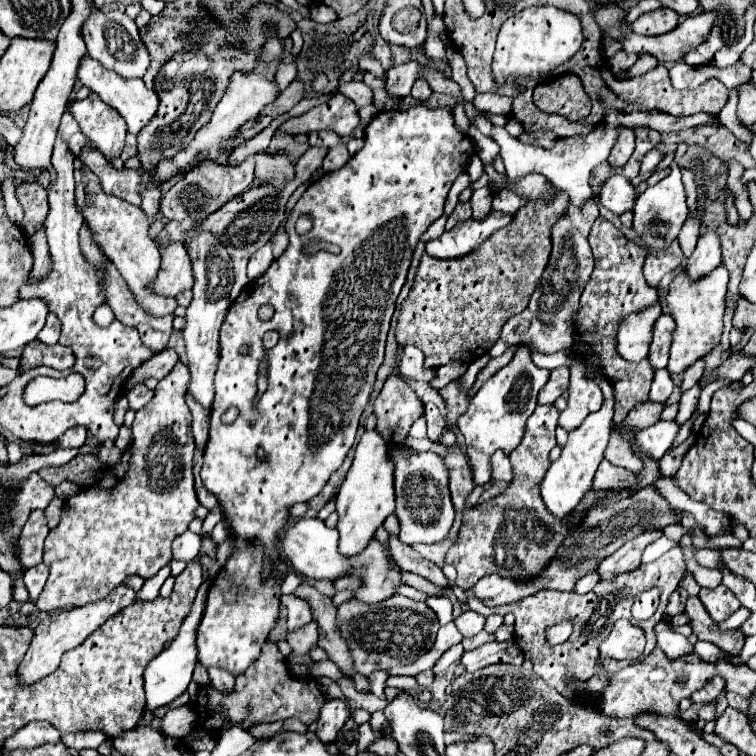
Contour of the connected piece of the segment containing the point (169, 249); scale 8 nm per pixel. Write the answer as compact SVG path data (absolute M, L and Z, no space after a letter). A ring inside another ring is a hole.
M181 242L159 244L159 254L161 254L161 266L159 266L157 278L149 282L147 288L159 296L177 296L183 290L191 290L191 262L187 260L185 246Z

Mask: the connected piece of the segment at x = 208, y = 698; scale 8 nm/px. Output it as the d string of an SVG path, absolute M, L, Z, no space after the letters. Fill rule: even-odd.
M267 640L261 648L259 660L255 660L243 674L237 676L235 688L231 694L223 694L209 686L199 686L197 698L191 708L197 712L197 724L211 736L219 738L221 730L227 728L227 722L241 724L243 730L249 730L255 724L277 722L287 718L299 718L305 724L313 724L319 718L319 710L325 704L325 696L319 690L315 678L299 678L289 672L287 658L277 650L275 642Z

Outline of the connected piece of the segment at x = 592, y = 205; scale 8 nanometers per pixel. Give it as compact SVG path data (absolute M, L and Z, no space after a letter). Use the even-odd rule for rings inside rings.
M591 198L583 206L569 204L565 214L553 224L555 226L551 228L553 250L549 256L549 264L541 274L541 282L535 288L527 310L507 320L507 324L503 326L499 342L489 350L493 358L501 356L507 350L507 342L509 344L525 342L525 344L531 344L535 352L543 352L543 354L553 354L571 346L571 338L573 338L571 316L575 308L579 308L579 296L593 272L593 254L591 254L587 236L597 216L599 216L599 208L597 208L597 202Z

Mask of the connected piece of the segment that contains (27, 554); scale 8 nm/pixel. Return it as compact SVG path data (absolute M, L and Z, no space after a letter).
M35 510L29 514L29 520L25 522L23 530L21 530L21 538L19 538L19 544L21 544L21 566L23 568L31 568L31 566L37 566L43 558L43 542L49 534L49 528L47 528L47 518L45 518L45 512L43 510Z

